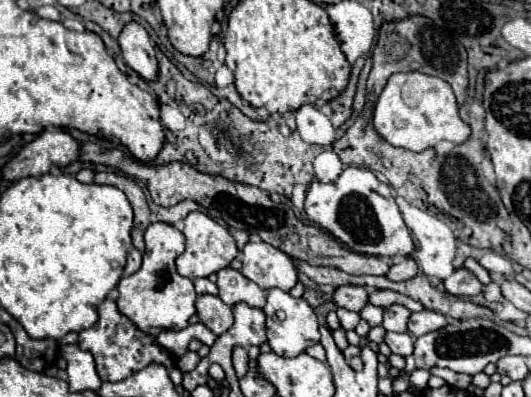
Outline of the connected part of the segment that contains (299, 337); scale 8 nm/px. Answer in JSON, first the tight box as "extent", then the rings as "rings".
{"extent":[264,289,320,357],"rings":[[[270,289],[268,291],[268,301],[264,307],[266,313],[266,337],[268,337],[268,345],[276,355],[282,357],[296,357],[302,351],[306,351],[310,345],[320,341],[320,333],[318,333],[318,319],[312,311],[312,307],[300,297],[292,297],[290,293],[282,291],[282,289]]]}

